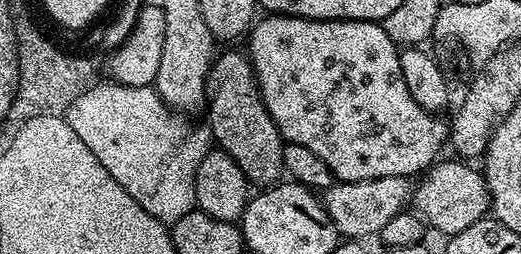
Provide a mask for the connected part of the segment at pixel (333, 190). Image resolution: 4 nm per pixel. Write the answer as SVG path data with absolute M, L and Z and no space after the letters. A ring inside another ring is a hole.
M408 177L373 178L365 182L336 182L322 193L321 199L333 226L337 226L340 237L374 237L397 213L408 207L413 196L413 184Z

